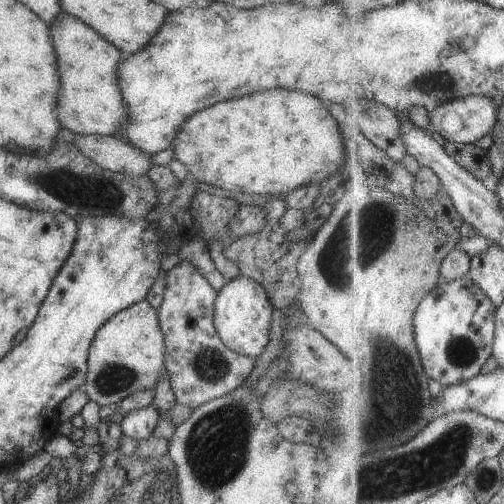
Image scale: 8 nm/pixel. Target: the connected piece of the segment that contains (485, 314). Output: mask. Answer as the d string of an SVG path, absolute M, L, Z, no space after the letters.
M470 276L442 283L430 293L417 310L415 323L417 339L423 356L424 364L432 378L439 380L445 387L467 382L477 377L486 362L495 354L497 342L497 304L491 296Z

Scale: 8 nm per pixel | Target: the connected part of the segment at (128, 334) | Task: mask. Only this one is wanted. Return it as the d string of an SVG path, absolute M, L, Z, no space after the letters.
M144 298L118 311L96 331L87 358L84 393L100 407L120 402L134 391L156 387L165 368L165 340L157 310Z

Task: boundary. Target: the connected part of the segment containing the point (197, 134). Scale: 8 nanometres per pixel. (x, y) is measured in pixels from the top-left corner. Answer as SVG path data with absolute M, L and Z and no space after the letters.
M276 88L238 100L226 100L212 108L195 112L178 127L171 150L176 160L184 164L190 175L199 182L224 188L228 192L274 197L308 183L319 183L336 190L342 184L340 170L345 161L342 139L339 128L336 128L336 120L318 98Z

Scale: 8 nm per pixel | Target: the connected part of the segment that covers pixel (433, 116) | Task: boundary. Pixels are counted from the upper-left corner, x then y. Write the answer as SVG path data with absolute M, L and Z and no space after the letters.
M480 95L450 99L428 114L429 128L442 140L475 144L482 136L492 134L499 121L500 106Z

